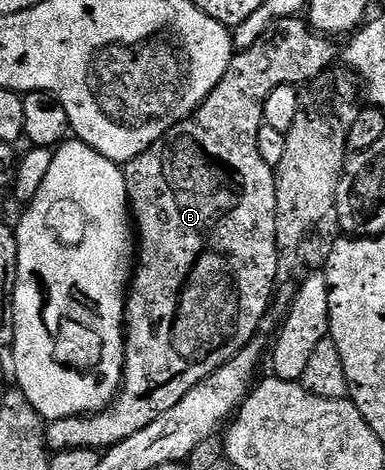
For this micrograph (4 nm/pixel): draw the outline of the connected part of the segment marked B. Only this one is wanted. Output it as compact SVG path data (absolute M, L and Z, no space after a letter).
M297 16L282 18L271 23L265 32L251 47L246 50L238 50L234 59L228 64L228 72L212 88L212 92L198 106L190 117L180 124L176 124L156 144L152 144L140 156L125 163L124 173L126 176L126 191L130 197L130 209L132 211L132 222L136 227L136 269L132 274L132 281L128 286L126 295L126 367L122 373L122 389L118 391L118 397L101 410L99 414L91 414L81 418L65 418L55 422L46 422L46 446L50 452L59 454L69 450L97 450L105 452L111 446L120 444L128 436L136 436L140 428L148 428L152 420L160 420L164 412L172 412L196 384L200 384L212 372L216 372L232 356L236 356L249 342L255 341L258 325L270 306L270 297L274 294L274 282L279 281L278 276L278 241L276 240L276 180L274 179L274 167L264 164L260 157L260 128L264 124L264 100L272 96L275 88L281 86L298 86L309 84L314 78L319 78L325 70L331 69L339 57L339 47L334 47L329 37L318 33L305 17Z

